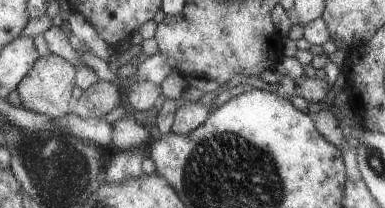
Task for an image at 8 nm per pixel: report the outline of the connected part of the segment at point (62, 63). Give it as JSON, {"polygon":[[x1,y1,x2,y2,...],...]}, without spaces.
{"polygon":[[58,55,40,56,34,64,33,70,16,87,21,106,51,119,62,118,70,108,70,98,72,98,72,90,74,90,74,72,76,72,74,67,70,62,66,62,65,58]]}

